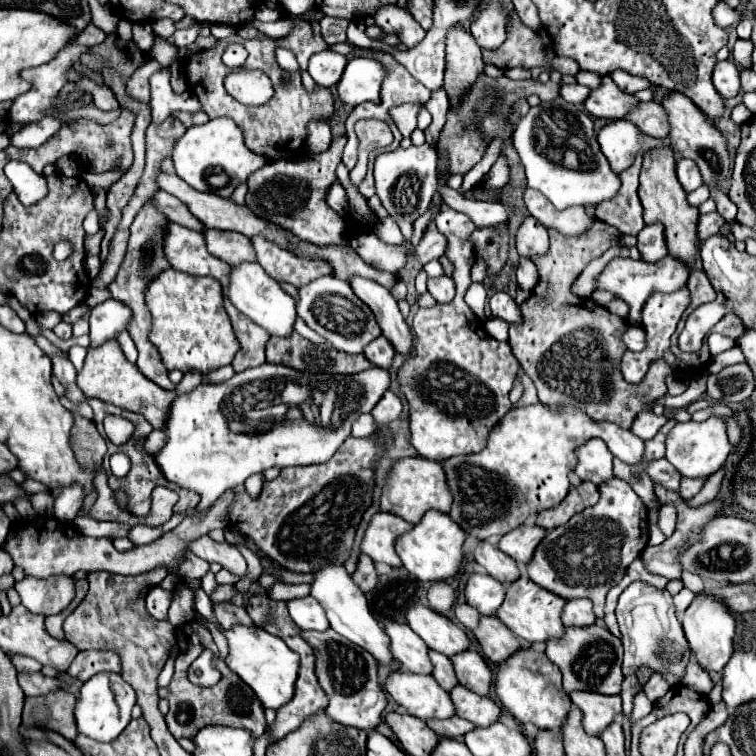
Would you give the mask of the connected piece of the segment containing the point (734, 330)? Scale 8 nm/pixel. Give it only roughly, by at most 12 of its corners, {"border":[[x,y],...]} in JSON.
{"border":[[726,314],[713,328],[734,340],[745,330],[740,318]]}

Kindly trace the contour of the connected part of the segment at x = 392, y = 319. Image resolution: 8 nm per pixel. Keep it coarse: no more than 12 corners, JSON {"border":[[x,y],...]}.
{"border":[[350,275],[352,291],[374,311],[382,335],[410,353],[412,331],[396,299],[372,279]]}

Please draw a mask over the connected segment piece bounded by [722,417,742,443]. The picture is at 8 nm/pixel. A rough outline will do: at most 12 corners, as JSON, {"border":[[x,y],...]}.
{"border":[[732,417],[722,419],[726,423],[728,439],[732,443],[740,441],[740,427]]}

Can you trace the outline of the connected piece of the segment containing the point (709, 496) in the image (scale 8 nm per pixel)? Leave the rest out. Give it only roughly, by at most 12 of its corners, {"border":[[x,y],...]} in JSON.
{"border":[[722,469],[706,479],[696,497],[686,499],[690,507],[702,507],[716,497]]}

